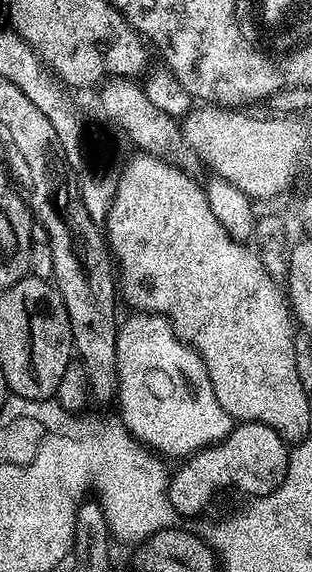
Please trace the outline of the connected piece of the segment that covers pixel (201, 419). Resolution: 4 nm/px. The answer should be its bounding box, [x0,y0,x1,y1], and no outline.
[115,311,233,459]

